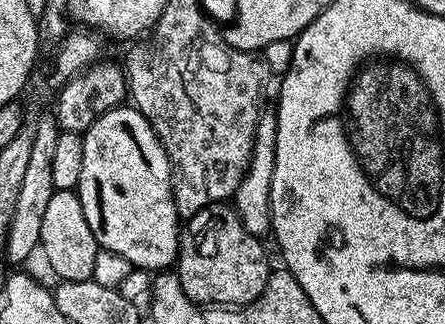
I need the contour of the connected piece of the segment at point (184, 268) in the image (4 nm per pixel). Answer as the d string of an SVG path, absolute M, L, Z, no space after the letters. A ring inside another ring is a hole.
M230 203L205 206L181 232L177 275L185 294L200 306L251 304L265 290L269 267L264 241L249 234Z

